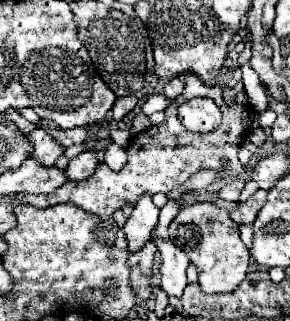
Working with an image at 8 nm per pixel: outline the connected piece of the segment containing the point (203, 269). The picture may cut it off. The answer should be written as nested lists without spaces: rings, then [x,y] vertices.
[[[195,203],[177,213],[169,225],[171,243],[179,247],[197,267],[199,287],[203,293],[231,293],[247,275],[249,249],[239,237],[237,223],[213,203]]]

